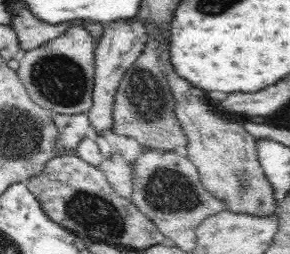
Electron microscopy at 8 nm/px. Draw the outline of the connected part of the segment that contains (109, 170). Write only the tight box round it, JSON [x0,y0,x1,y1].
[99,152,133,197]

